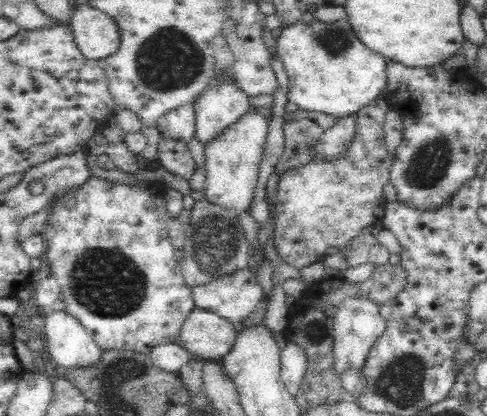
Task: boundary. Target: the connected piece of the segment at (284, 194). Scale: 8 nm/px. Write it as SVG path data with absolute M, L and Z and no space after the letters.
M383 91L376 98L376 103L362 107L356 114L357 127L351 146L347 149L345 158L324 162L310 160L306 165L287 171L279 177L276 194L277 211L272 243L282 261L298 269L318 263L324 258L328 247L342 249L349 241L362 234L362 229L368 225L378 226L384 215L387 203L383 194L384 185L390 183L389 171L393 157L388 152L383 133L384 117L394 102L394 91Z

